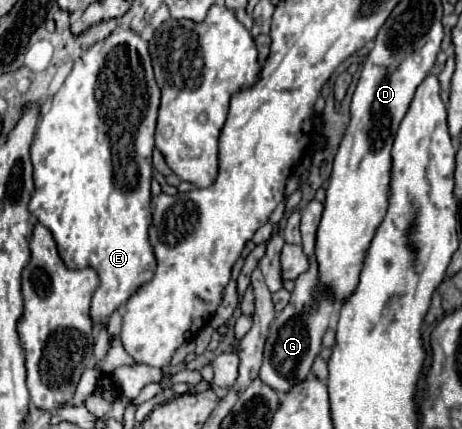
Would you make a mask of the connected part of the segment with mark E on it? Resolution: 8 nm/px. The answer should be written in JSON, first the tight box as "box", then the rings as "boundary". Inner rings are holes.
{"box":[30,26,160,324],"boundary":[[[146,26],[141,34],[118,28],[78,58],[70,76],[56,92],[52,108],[42,116],[30,148],[34,168],[30,212],[52,232],[58,254],[68,268],[92,266],[98,272],[100,286],[92,296],[90,308],[94,324],[104,324],[116,308],[126,304],[138,286],[154,276],[156,268],[156,258],[148,242],[148,226],[152,222],[150,180],[160,88],[154,80],[148,51],[150,40],[142,38],[144,32],[150,34]]]}

